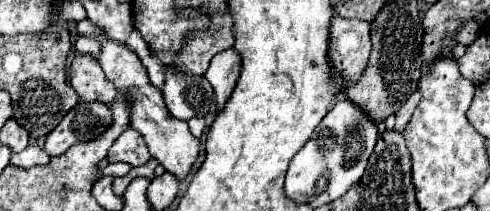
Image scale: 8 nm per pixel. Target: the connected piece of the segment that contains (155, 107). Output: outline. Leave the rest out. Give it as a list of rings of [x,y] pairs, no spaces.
[[[82,19],[76,23],[76,33],[80,37],[88,37],[98,41],[100,45],[100,53],[98,53],[98,63],[102,67],[102,71],[106,73],[106,77],[114,83],[118,97],[126,95],[126,99],[130,99],[130,125],[144,137],[146,147],[150,151],[150,155],[172,175],[176,175],[178,179],[186,177],[192,163],[198,157],[198,145],[200,141],[196,137],[192,137],[192,133],[188,131],[188,123],[174,119],[164,105],[164,99],[160,97],[160,89],[156,85],[152,85],[146,67],[142,65],[140,57],[136,55],[136,51],[132,51],[126,43],[114,43],[112,39],[108,39],[108,35],[100,29],[94,27],[94,23],[90,23],[90,19]]]

